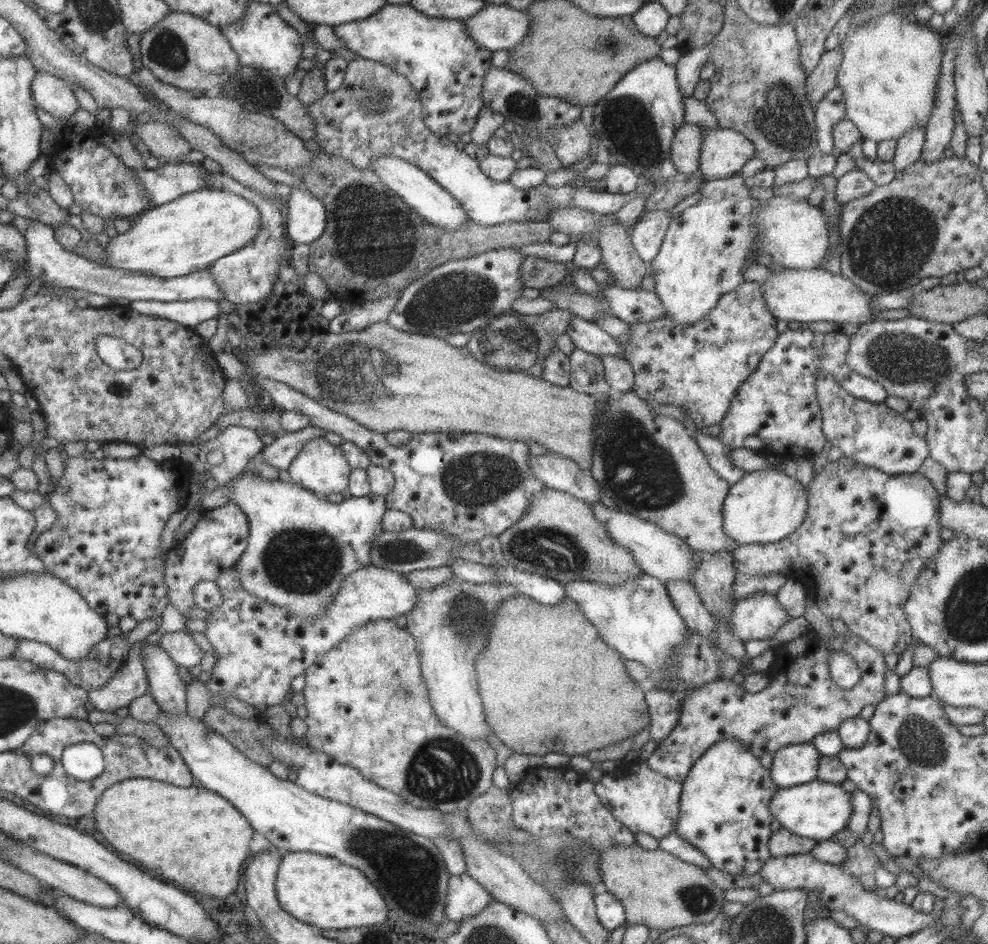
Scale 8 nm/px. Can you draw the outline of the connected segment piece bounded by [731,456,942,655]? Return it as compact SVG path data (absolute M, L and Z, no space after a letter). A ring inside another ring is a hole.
M843 456L839 457L833 463L827 462L823 468L811 478L811 482L807 486L807 512L805 512L805 520L799 528L788 534L781 541L773 543L750 543L747 545L737 545L732 554L732 569L736 574L746 574L747 576L767 576L768 574L781 573L790 577L796 576L803 583L804 588L809 596L813 598L816 605L821 609L821 614L828 619L839 619L845 624L849 633L862 638L869 646L880 650L886 654L901 654L906 646L912 641L912 633L907 620L903 614L903 605L906 603L909 589L915 582L916 574L923 568L925 562L939 551L942 541L939 529L939 494L935 488L931 486L931 482L925 480L923 475L919 473L889 475L877 470L876 468L863 468L855 464L852 460L848 460ZM887 562L899 562L901 568L897 572L889 572L887 570Z

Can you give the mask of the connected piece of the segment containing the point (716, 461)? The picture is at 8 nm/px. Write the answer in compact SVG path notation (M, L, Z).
M697 428L697 434L692 434L697 446L702 450L711 470L725 480L729 486L738 482L746 475L744 470L736 467L729 458L731 448L724 444L717 437L704 435L702 429Z

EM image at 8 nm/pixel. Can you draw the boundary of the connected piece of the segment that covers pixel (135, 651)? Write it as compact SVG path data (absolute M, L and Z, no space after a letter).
M135 642L128 650L124 665L105 684L90 688L86 693L95 710L113 713L117 708L127 706L134 698L145 695L147 690L147 679L140 661L140 643Z

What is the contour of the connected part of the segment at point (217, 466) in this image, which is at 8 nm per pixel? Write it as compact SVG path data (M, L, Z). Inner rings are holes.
M226 426L214 438L198 443L192 468L208 472L223 486L245 470L247 461L263 450L258 431L239 426Z

